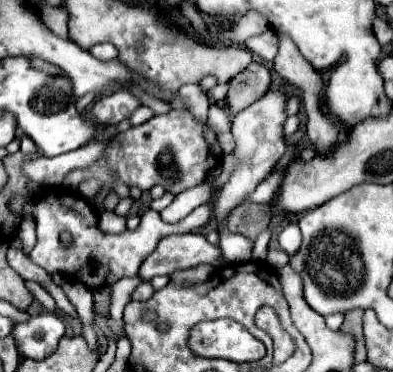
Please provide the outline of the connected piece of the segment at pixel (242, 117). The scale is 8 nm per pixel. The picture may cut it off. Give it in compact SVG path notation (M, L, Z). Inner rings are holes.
M241 111L233 119L233 137L235 137L235 157L239 159L239 165L231 173L231 179L219 189L215 201L213 201L213 213L217 221L221 221L223 215L227 215L233 207L237 207L247 193L251 193L273 169L273 165L281 159L285 153L285 141L283 141L283 111Z

